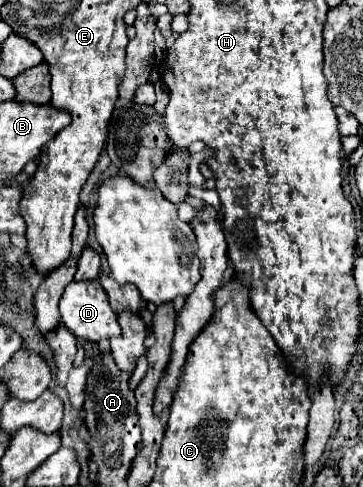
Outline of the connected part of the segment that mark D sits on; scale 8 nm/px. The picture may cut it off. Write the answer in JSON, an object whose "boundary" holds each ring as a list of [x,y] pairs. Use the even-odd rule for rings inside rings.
{"boundary":[[[99,281],[93,283],[69,283],[65,287],[65,293],[59,301],[59,311],[63,317],[63,325],[67,329],[71,329],[77,337],[83,337],[87,341],[99,341],[103,337],[111,337],[111,335],[119,335],[119,323],[117,323],[117,315],[109,305],[107,293],[103,291]]]}

